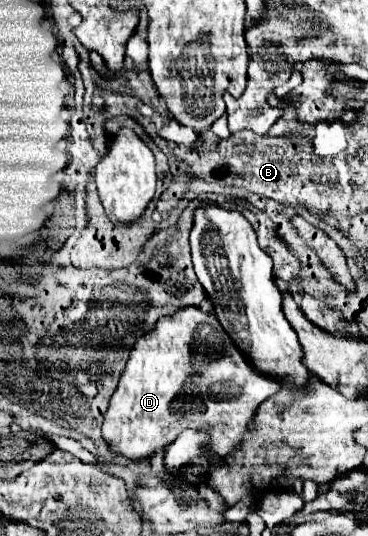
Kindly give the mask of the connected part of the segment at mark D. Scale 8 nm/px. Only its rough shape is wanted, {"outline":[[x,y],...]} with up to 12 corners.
{"outline":[[183,308],[131,348],[105,412],[143,462],[183,430],[223,458],[281,382],[215,314]]}

